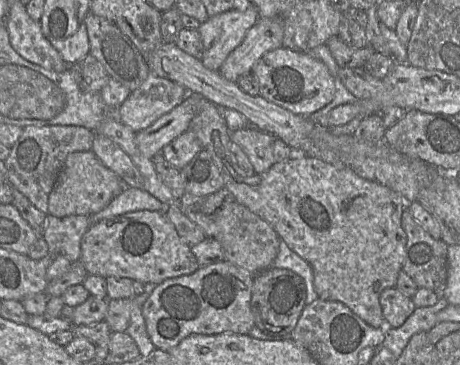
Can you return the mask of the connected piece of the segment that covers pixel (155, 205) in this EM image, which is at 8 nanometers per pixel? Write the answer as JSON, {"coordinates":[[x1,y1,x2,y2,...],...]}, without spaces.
{"coordinates":[[127,187,120,195,114,198,100,212,90,215,91,223,96,224,102,219,141,210,165,211,167,206,155,198,145,189]]}

